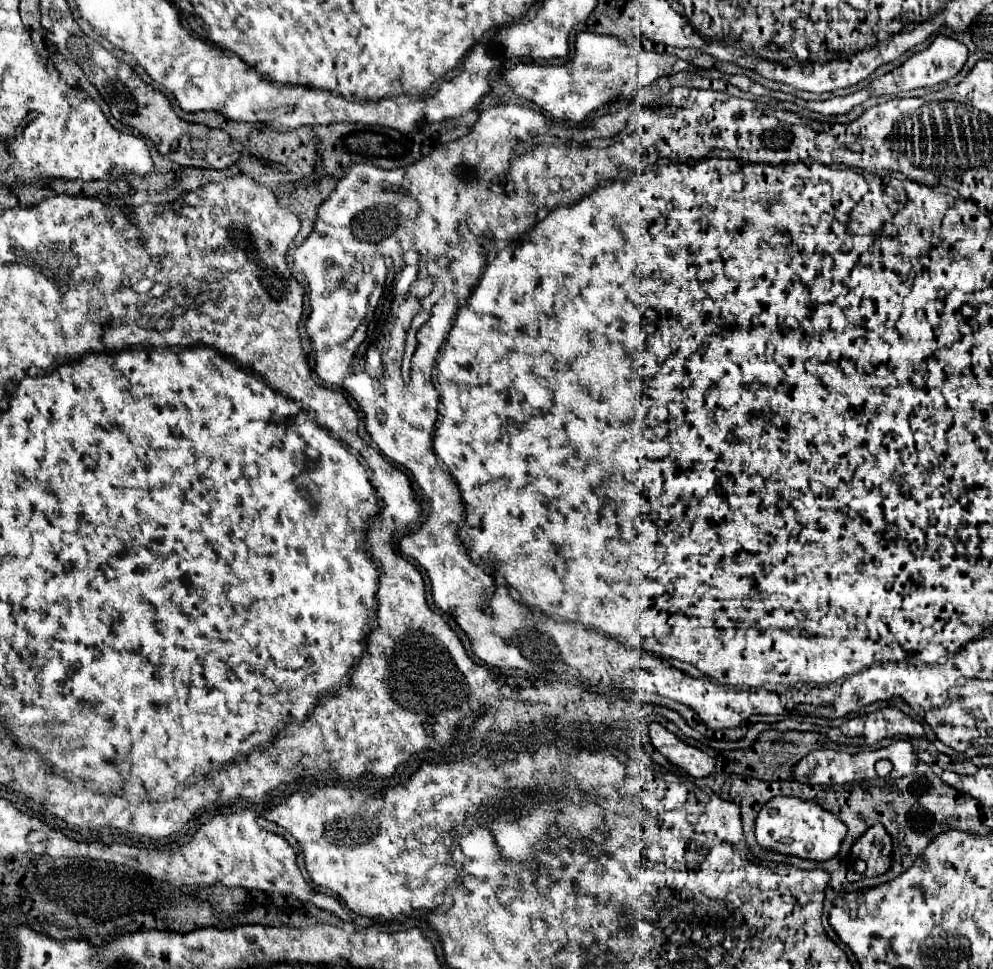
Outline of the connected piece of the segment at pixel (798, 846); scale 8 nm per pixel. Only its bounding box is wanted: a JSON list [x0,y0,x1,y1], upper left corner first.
[756,795,848,861]

